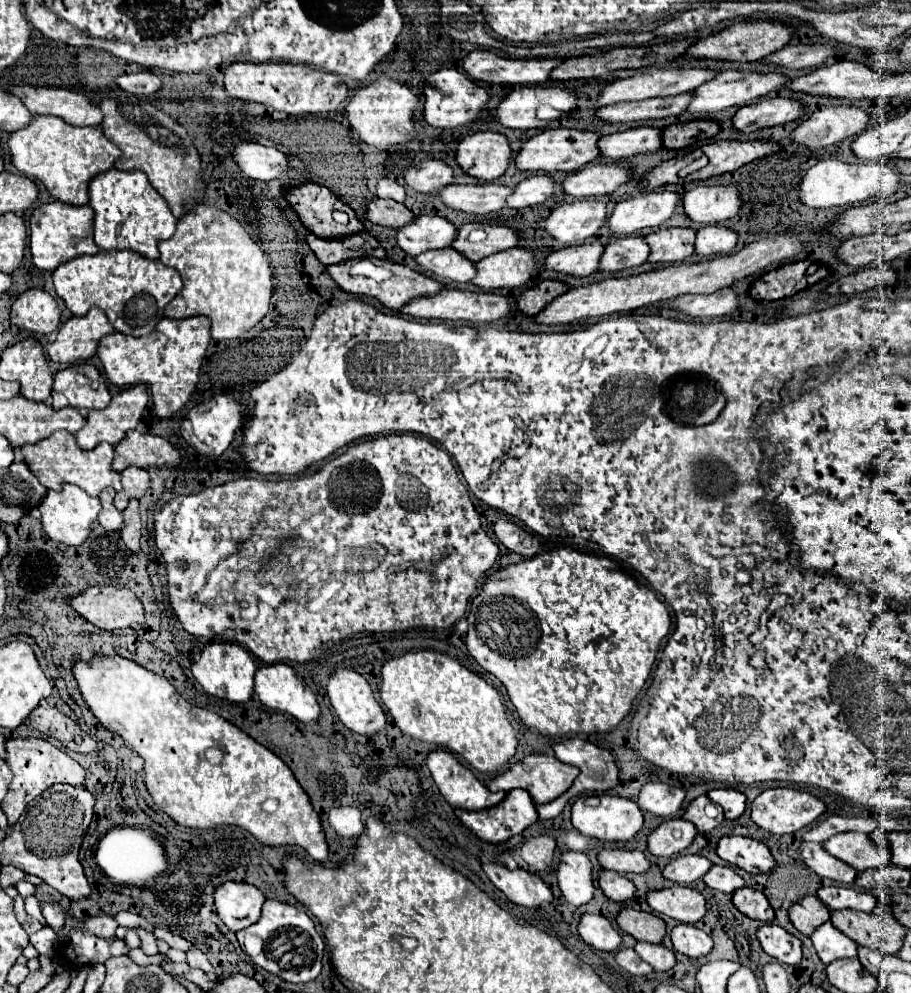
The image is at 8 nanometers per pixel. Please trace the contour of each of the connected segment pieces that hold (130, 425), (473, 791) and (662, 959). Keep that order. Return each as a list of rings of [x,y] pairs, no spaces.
[[[131,386],[109,402],[105,410],[89,412],[87,424],[77,432],[77,444],[83,450],[93,450],[99,442],[117,446],[129,430],[135,430],[147,406],[147,386]]]
[[[439,748],[429,752],[427,768],[443,798],[455,808],[483,810],[499,804],[505,796],[505,792],[487,790],[487,786],[483,786],[475,774],[447,750]]]
[[[637,942],[635,952],[653,966],[655,972],[665,972],[675,966],[675,954],[673,950],[665,948],[663,944],[649,944],[649,942]]]

